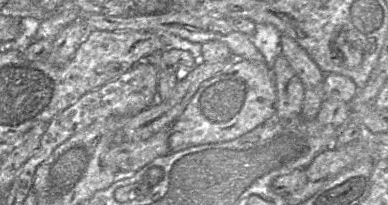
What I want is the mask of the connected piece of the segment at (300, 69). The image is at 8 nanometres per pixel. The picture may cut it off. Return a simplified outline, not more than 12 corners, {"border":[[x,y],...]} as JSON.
{"border":[[281,35],[281,54],[305,89],[325,74],[295,40]]}

